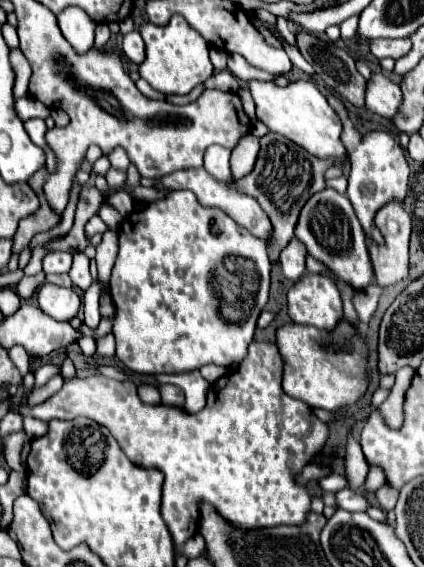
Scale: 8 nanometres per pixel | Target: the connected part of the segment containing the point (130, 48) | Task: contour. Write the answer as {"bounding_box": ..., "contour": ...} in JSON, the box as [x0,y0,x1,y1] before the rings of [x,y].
{"bounding_box":[121,30,145,64],"contour":[[[137,30],[125,34],[123,38],[123,44],[121,44],[121,50],[123,54],[131,60],[131,62],[137,62],[141,64],[145,60],[145,42],[141,38],[141,34]]]}

